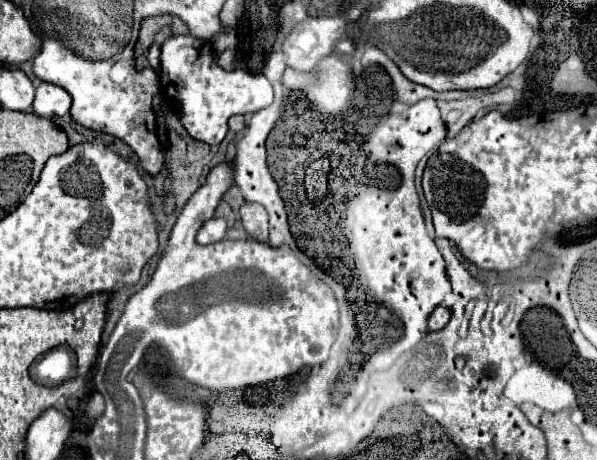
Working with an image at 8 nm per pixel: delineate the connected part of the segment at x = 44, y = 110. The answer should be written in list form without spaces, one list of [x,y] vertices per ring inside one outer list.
[[[39,83],[35,89],[35,101],[33,101],[33,113],[39,117],[63,117],[69,113],[71,97],[65,89],[53,85],[53,83]]]

